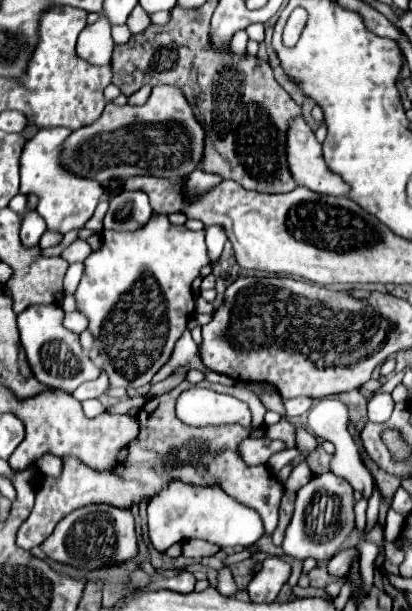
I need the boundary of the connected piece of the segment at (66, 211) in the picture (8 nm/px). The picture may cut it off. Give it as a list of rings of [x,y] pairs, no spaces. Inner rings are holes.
[[[68,128],[40,130],[24,146],[22,160],[20,160],[20,192],[38,196],[36,210],[46,220],[48,230],[56,230],[56,232],[62,232],[62,234],[66,234],[74,228],[84,228],[84,224],[94,214],[96,204],[100,202],[100,196],[104,194],[104,186],[98,180],[84,178],[84,176],[74,176],[62,164],[64,142],[66,142],[68,136],[70,136]]]

